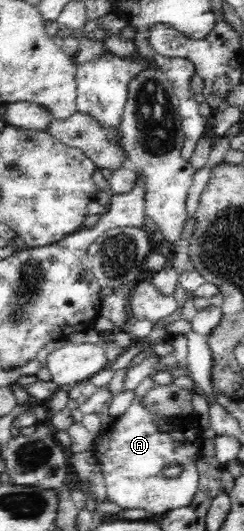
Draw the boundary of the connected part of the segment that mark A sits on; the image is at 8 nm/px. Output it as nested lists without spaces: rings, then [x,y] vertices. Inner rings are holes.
[[[152,373],[145,377],[133,390],[135,399],[129,408],[119,416],[111,432],[105,432],[97,446],[95,457],[103,470],[107,484],[107,496],[119,508],[143,508],[148,514],[161,514],[176,508],[188,507],[197,493],[200,482],[198,468],[195,468],[195,454],[199,454],[202,440],[197,436],[195,416],[187,418],[161,418],[154,412],[145,410],[142,396],[156,384]],[[157,424],[169,424],[169,432],[157,432]],[[170,462],[177,462],[182,474],[177,478],[167,478],[160,473]]]

